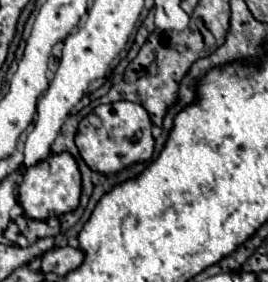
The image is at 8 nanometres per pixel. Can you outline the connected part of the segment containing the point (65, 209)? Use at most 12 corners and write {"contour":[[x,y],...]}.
{"contour":[[69,153],[29,167],[23,215],[61,217],[79,205],[81,173]]}

